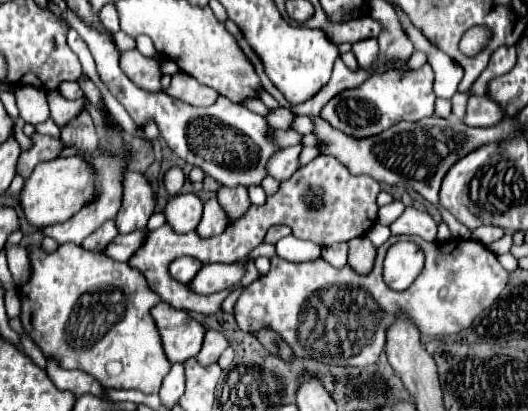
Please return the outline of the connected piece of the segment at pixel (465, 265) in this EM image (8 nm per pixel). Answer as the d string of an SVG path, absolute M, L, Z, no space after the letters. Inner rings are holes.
M403 236L403 240L411 240L419 244L419 248L425 254L425 266L423 272L415 278L415 282L403 290L395 292L391 290L381 276L381 266L387 254L387 244L383 244L377 252L375 270L369 276L355 274L349 266L337 270L323 258L311 260L311 262L287 262L279 258L277 254L271 258L271 270L261 280L247 286L237 304L235 304L235 320L239 328L247 334L257 334L263 328L269 328L277 332L299 358L313 358L323 364L335 364L335 366L369 366L375 364L379 354L385 346L385 330L393 320L401 314L411 318L421 334L431 336L443 336L443 334L457 334L471 326L471 322L489 308L495 298L501 294L501 290L507 284L509 272L499 264L497 256L483 248L483 244L473 240L451 240L451 242L425 242L419 236ZM301 306L303 306L303 340L299 336L301 332Z

